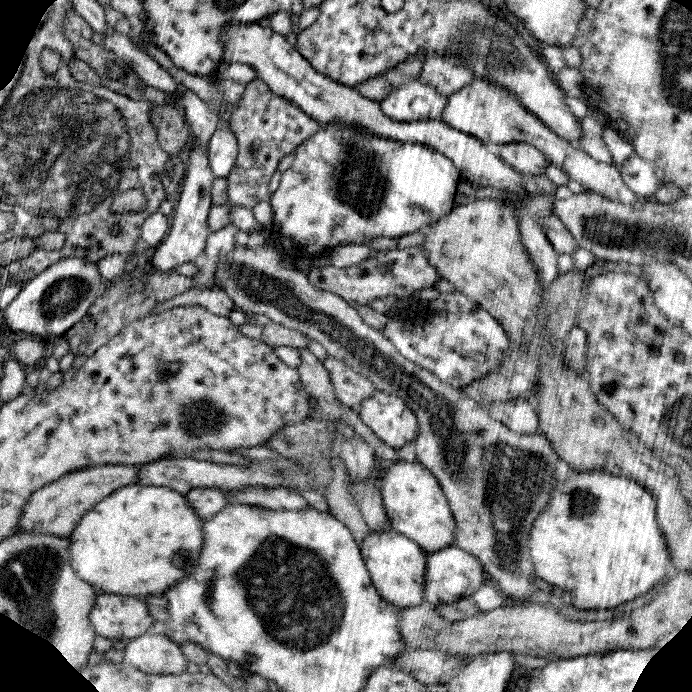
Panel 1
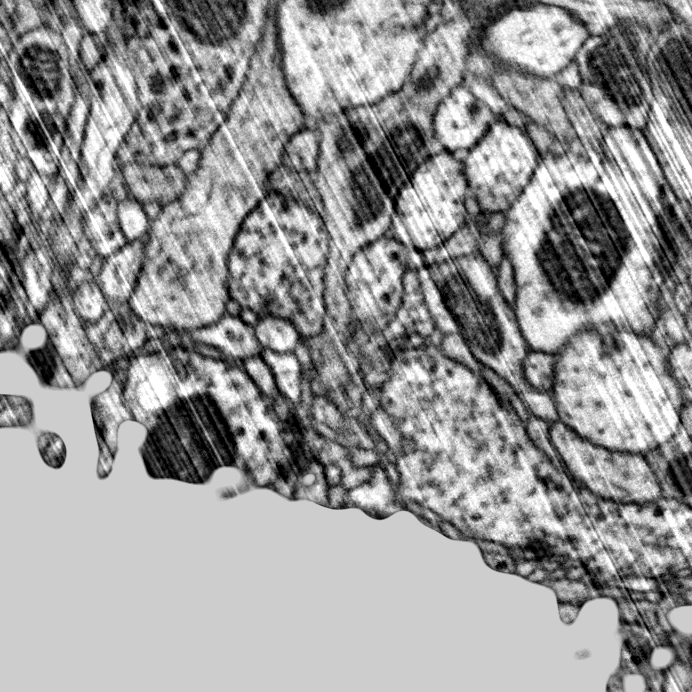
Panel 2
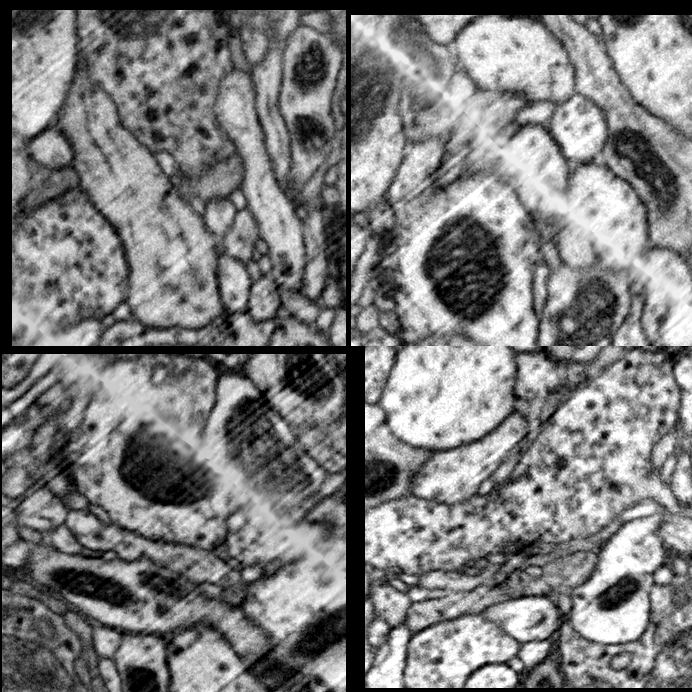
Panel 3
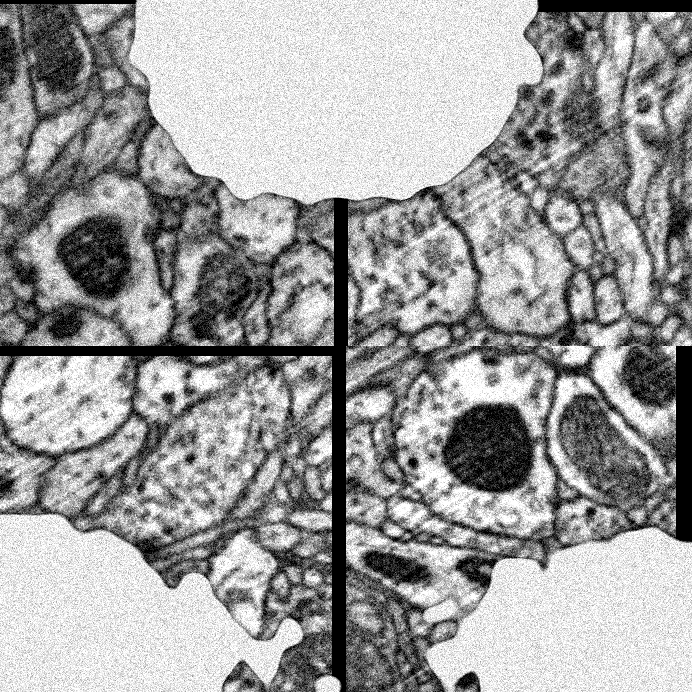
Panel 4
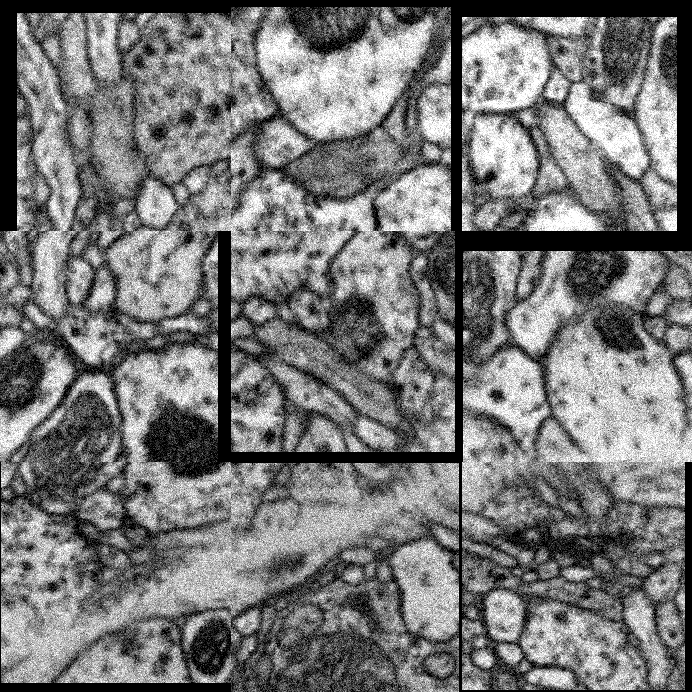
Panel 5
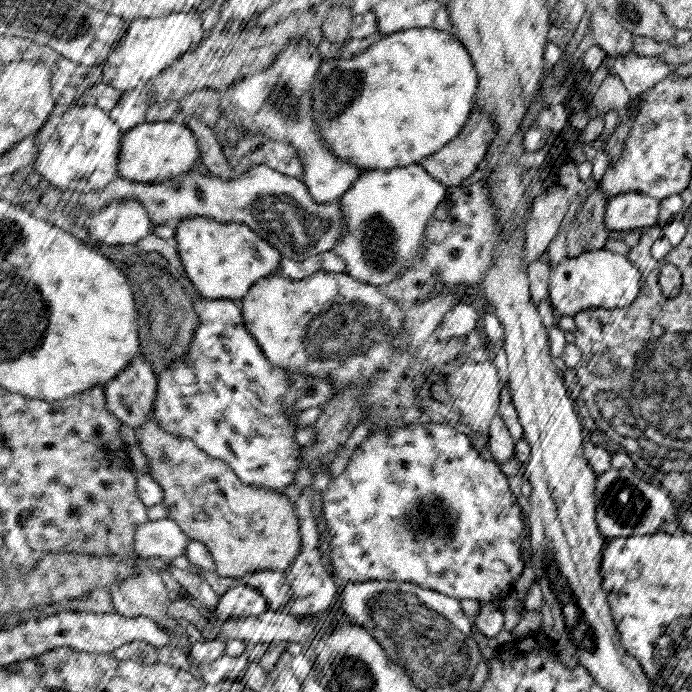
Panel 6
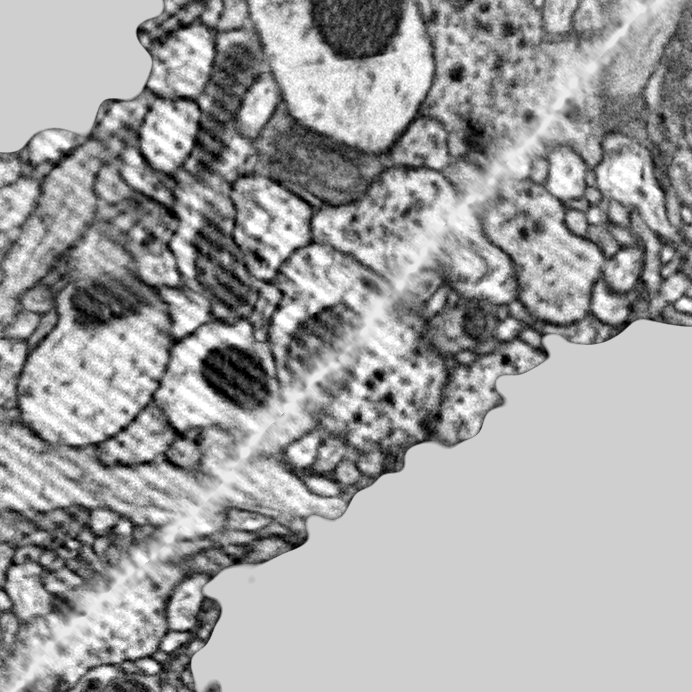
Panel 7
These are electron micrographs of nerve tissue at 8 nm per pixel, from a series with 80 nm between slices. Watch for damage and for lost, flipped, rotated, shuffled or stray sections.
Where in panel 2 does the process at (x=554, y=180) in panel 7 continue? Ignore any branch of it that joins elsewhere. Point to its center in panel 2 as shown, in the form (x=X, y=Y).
(x=135, y=223)

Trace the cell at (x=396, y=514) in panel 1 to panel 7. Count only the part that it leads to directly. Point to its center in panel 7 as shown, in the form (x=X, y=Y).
(x=273, y=225)

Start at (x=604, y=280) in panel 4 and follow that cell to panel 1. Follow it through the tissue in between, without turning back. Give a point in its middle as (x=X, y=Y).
(x=525, y=157)

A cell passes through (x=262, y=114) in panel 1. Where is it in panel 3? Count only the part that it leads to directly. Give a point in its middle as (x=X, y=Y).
(x=198, y=565)

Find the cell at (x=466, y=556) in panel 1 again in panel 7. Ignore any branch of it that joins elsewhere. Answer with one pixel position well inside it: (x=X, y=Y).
(x=262, y=101)

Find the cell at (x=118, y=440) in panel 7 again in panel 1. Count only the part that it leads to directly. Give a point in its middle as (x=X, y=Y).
(x=56, y=506)

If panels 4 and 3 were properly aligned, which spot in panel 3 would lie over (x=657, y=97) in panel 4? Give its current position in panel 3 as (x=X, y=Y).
(x=314, y=90)

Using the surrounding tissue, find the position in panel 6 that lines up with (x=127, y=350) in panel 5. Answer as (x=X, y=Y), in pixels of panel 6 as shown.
(x=323, y=560)

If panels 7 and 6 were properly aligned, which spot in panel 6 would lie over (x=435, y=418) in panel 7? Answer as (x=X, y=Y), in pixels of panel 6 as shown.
(x=412, y=439)

